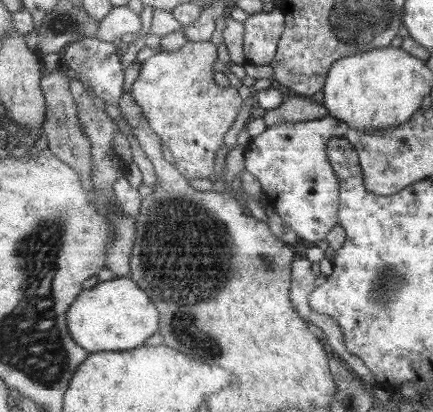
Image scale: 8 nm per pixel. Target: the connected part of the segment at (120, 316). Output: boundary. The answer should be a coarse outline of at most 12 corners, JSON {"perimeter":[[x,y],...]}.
{"perimeter":[[131,276],[84,289],[68,311],[92,352],[144,346],[161,327]]}

